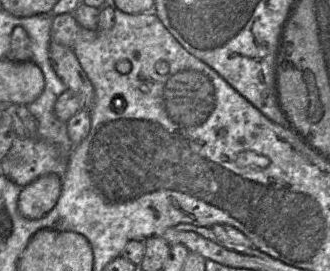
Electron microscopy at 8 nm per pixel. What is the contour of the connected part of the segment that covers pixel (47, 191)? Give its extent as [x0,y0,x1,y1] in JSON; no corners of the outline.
[18,175,62,219]

